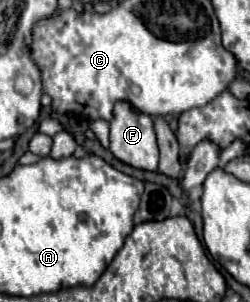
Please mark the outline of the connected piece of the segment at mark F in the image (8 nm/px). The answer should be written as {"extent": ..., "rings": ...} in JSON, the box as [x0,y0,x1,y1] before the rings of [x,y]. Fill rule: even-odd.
{"extent":[110,101,158,171],"rings":[[[126,101],[116,103],[110,121],[110,151],[132,167],[156,171],[158,145],[152,117],[136,111]]]}

